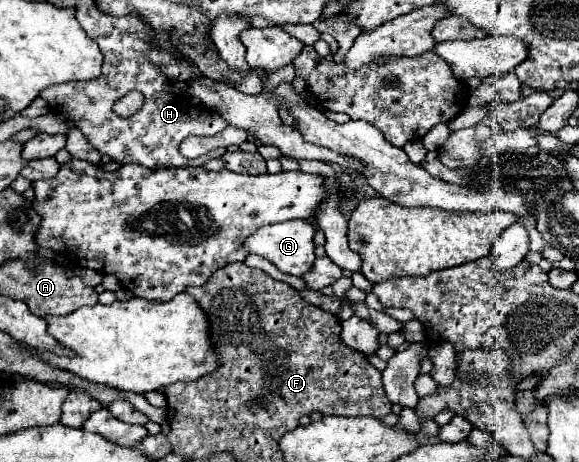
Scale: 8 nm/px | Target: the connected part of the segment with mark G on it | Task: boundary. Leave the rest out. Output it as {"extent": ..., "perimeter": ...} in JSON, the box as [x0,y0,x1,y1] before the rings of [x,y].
{"extent":[245,220,315,276],"perimeter":[[[287,220],[287,222],[257,228],[245,240],[245,248],[251,254],[257,254],[257,256],[263,256],[263,258],[271,260],[281,272],[301,276],[301,274],[309,272],[313,268],[313,262],[315,262],[313,236],[315,236],[315,228],[307,220]]]}

